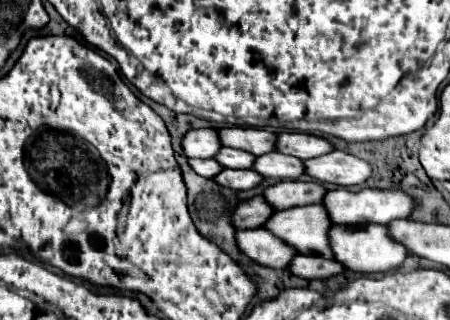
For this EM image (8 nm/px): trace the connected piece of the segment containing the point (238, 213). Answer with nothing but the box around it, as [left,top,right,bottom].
[232,197,272,229]

